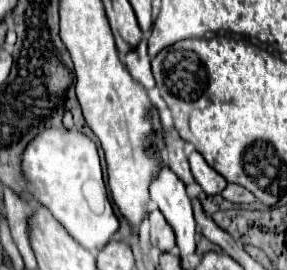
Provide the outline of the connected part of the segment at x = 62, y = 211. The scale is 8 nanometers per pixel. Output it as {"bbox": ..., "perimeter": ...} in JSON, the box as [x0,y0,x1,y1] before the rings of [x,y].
{"bbox":[22,128,120,252],"perimeter":[[[56,128],[44,130],[22,154],[22,170],[26,180],[36,186],[38,200],[68,230],[68,234],[90,252],[100,252],[118,232],[120,218],[108,198],[98,146],[84,134]]]}

